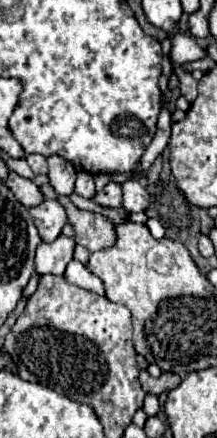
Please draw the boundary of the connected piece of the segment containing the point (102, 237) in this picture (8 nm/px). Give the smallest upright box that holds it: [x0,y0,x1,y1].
[40,184,116,253]

